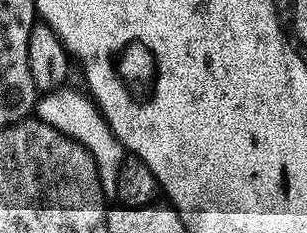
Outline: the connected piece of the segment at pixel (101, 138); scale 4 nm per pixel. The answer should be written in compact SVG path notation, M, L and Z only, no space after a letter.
M70 88L54 89L50 93L43 94L35 104L35 114L39 120L76 139L89 150L97 164L102 190L108 199L115 198L118 194L119 169L123 165L126 150L116 139L106 118L102 116L93 100L87 94L82 95Z

